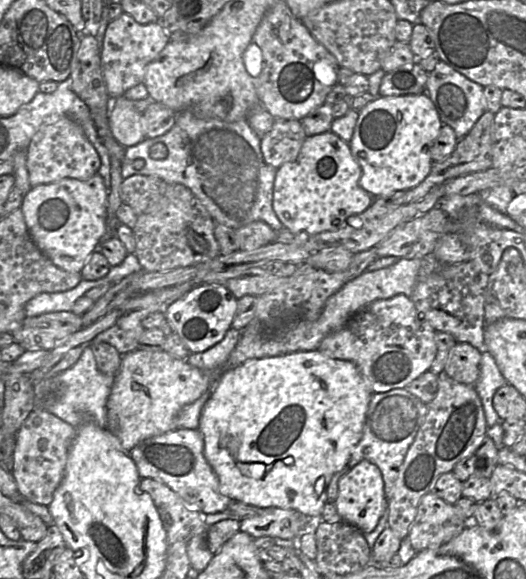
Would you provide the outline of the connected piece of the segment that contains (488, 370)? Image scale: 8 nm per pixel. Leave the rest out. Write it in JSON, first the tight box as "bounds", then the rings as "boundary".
{"bounds":[475,352,507,427],"boundary":[[[483,352],[480,361],[480,376],[475,383],[475,390],[481,400],[488,427],[502,423],[493,407],[493,397],[498,388],[507,384],[494,358],[489,352]]]}

